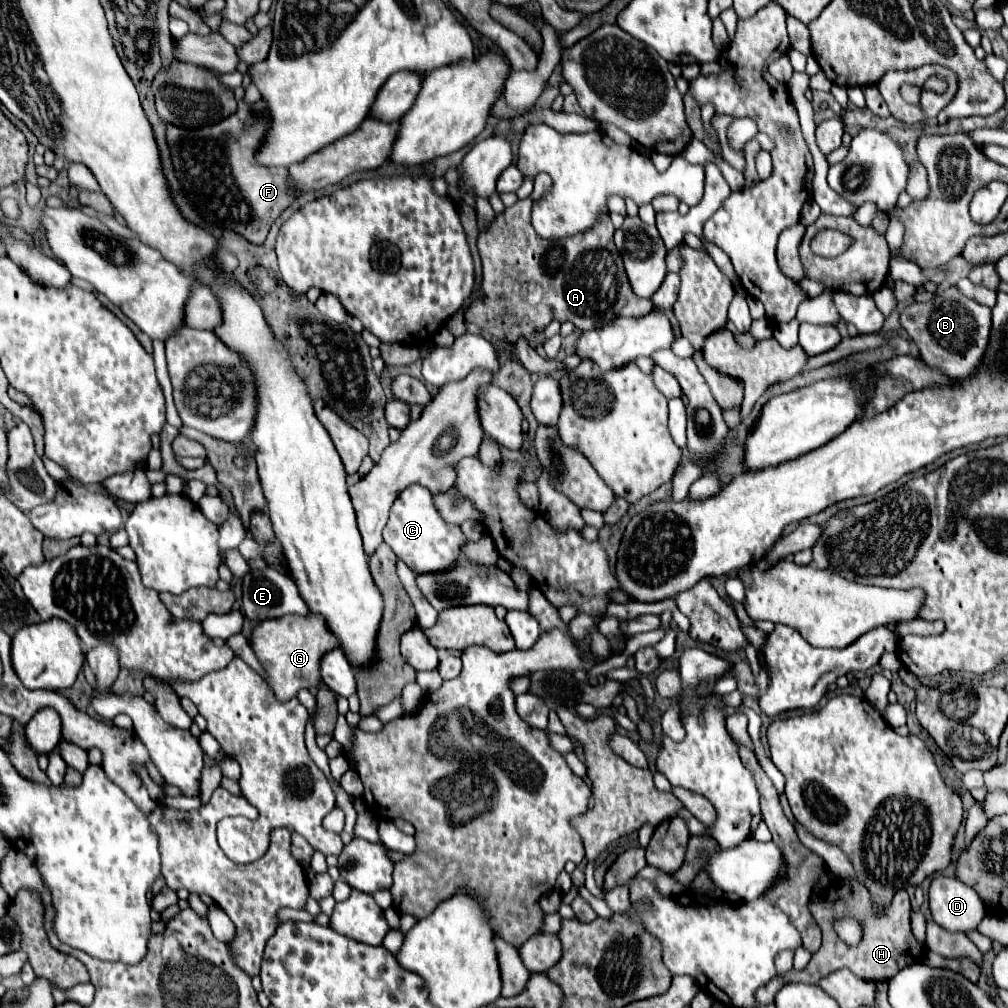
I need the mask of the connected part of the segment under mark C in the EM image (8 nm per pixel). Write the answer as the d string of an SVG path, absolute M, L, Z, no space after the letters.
M412 484L402 490L390 510L390 520L384 528L384 542L394 550L394 554L408 564L414 574L440 574L450 570L464 554L460 546L466 544L466 538L458 526L446 524L432 502L428 488Z

